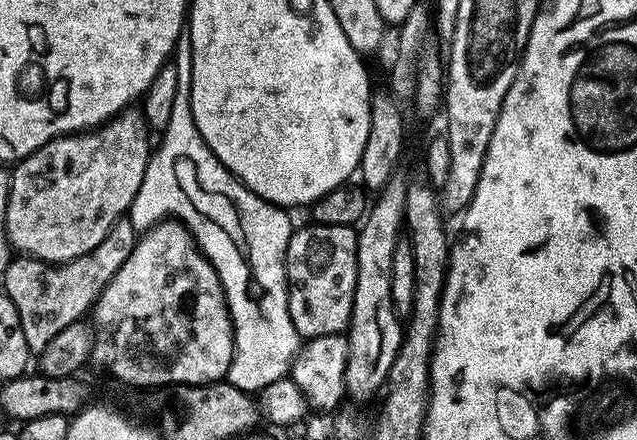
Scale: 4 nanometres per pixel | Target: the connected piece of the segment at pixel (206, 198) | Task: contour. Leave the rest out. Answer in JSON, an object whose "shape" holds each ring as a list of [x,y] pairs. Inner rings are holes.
{"shape":[[[183,31],[178,36],[178,42],[172,54],[172,64],[176,67],[176,75],[178,76],[178,86],[176,87],[176,103],[172,103],[172,115],[168,119],[165,129],[161,130],[160,137],[162,142],[157,142],[156,148],[153,150],[150,162],[146,168],[144,179],[140,183],[140,191],[136,191],[136,199],[130,204],[129,219],[135,231],[147,231],[167,219],[173,219],[186,226],[186,230],[194,238],[194,242],[198,249],[201,250],[203,257],[209,261],[210,266],[214,268],[218,276],[218,282],[222,284],[222,294],[226,297],[226,307],[230,312],[230,323],[234,328],[234,362],[228,367],[225,380],[236,388],[241,389],[244,393],[251,395],[257,394],[259,391],[268,388],[272,383],[283,380],[291,372],[292,362],[300,352],[300,338],[296,327],[290,318],[288,311],[288,286],[286,283],[286,252],[288,251],[288,243],[290,242],[290,234],[292,232],[292,224],[290,225],[290,217],[285,208],[281,205],[274,205],[270,201],[265,201],[262,197],[257,197],[249,187],[243,185],[237,177],[233,177],[216,159],[216,155],[206,146],[204,139],[200,135],[200,131],[196,127],[196,119],[192,119],[192,107],[190,106],[190,80],[192,79],[192,43],[190,42],[189,32]]]}

